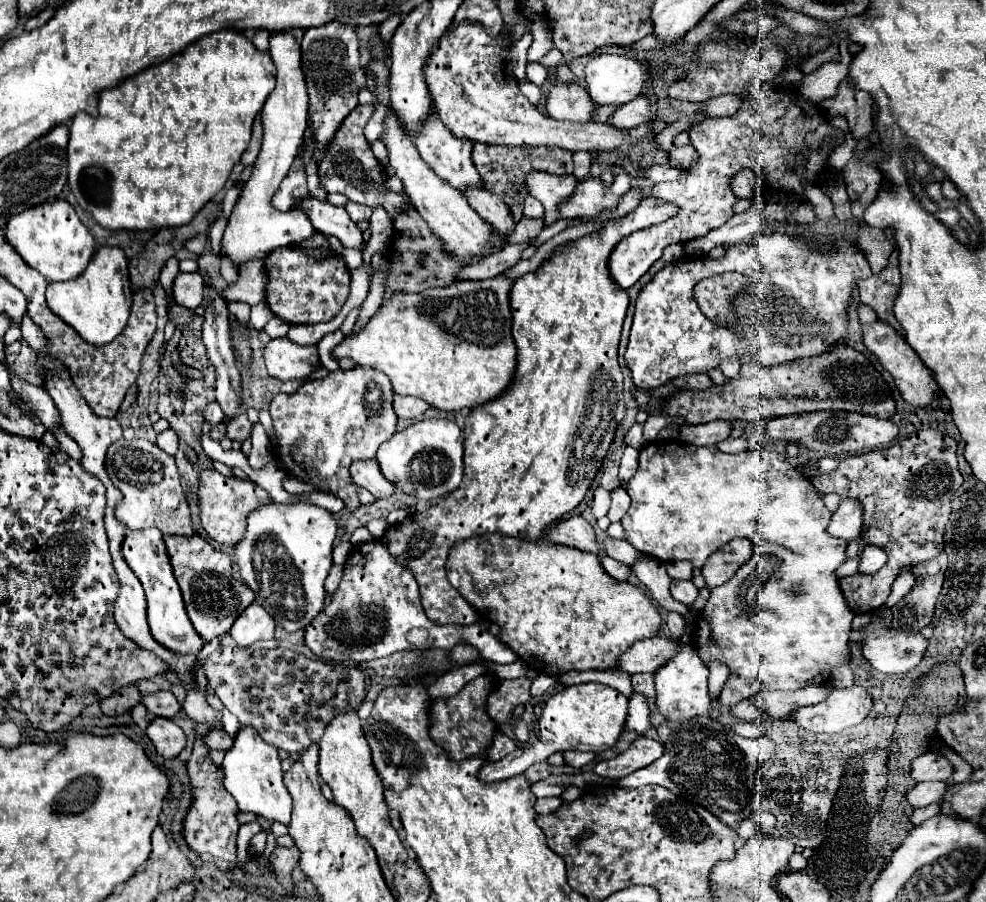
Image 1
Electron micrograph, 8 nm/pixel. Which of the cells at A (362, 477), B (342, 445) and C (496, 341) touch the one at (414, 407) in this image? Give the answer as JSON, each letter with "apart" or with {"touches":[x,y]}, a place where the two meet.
{"A":"apart","B":{"touches":[393,406]},"C":{"touches":[414,396]}}

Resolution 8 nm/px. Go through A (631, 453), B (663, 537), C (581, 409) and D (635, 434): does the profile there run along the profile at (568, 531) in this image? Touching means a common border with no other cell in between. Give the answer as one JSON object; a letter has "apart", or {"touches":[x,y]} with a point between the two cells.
{"A":"apart","B":"apart","C":{"touches":[550,525]},"D":"apart"}

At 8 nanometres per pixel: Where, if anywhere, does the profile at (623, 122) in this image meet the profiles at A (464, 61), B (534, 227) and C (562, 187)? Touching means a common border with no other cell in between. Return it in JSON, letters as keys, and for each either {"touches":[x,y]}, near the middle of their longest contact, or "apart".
{"A":{"touches":[616,128]},"B":"apart","C":"apart"}

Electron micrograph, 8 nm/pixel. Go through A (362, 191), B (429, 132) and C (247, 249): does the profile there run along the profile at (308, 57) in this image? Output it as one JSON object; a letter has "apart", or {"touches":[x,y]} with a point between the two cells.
{"A":{"touches":[335,130]},"B":"apart","C":{"touches":[305,80]}}

